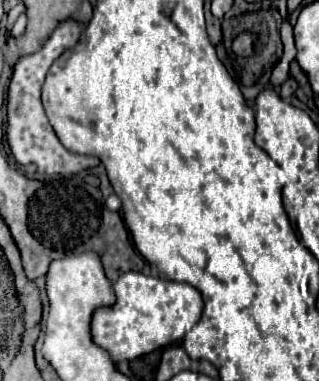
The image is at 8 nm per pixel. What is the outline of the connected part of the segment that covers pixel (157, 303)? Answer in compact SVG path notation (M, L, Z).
M138 271L120 275L114 283L114 291L116 303L96 309L90 323L92 341L108 351L114 365L180 341L184 333L188 333L198 323L204 309L204 301L192 285L166 281Z

